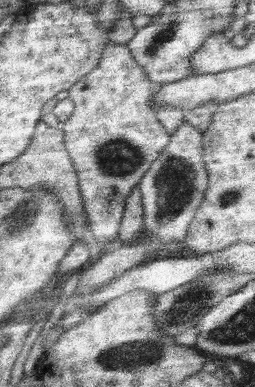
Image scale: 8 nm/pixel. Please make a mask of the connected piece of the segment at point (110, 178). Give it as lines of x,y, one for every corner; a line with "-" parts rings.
111,44
104,51
103,61
92,74
80,79
69,90
69,97
75,102
75,111
65,123
68,127
63,128
70,154
74,155
74,163
80,171
80,187
90,218
89,231
98,241
98,245
106,249
106,243
121,238
121,227
128,205
126,201
132,191
141,185
152,166
165,154
172,143
173,135
160,120
159,112
154,107
157,83
134,57
132,49
127,44

